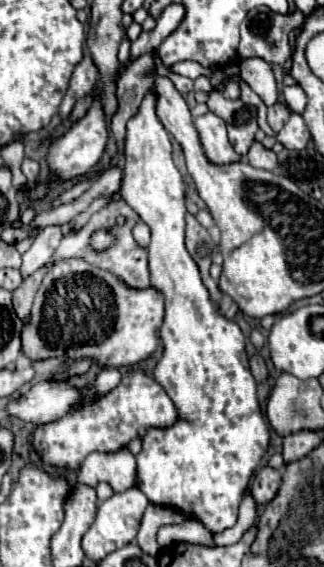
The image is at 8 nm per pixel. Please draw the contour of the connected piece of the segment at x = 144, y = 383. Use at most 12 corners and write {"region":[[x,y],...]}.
{"region":[[138,368],[34,430],[44,462],[78,468],[178,420]]}

